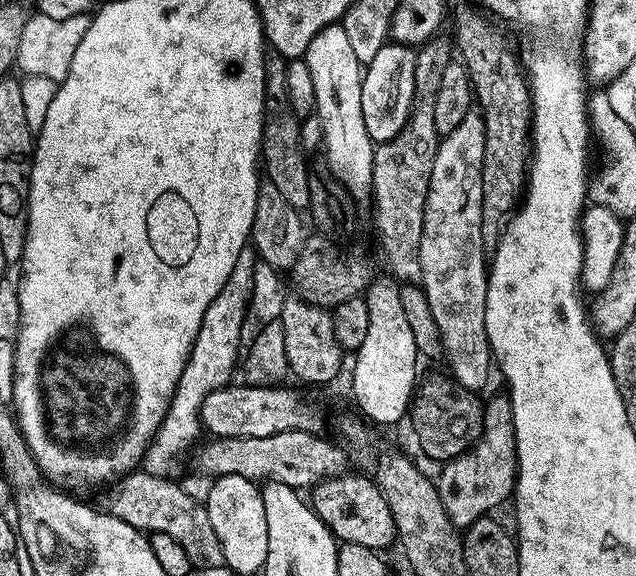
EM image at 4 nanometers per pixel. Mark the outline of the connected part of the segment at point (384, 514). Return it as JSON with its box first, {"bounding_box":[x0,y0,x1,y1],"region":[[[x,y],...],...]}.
{"bounding_box":[310,471,397,551],"region":[[[348,471],[339,477],[318,482],[310,496],[311,509],[322,523],[328,525],[338,542],[360,544],[368,549],[383,551],[391,541],[393,543],[397,540],[394,515],[371,476],[355,477]]]}

